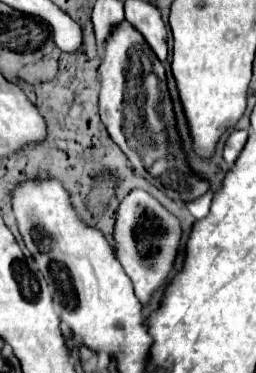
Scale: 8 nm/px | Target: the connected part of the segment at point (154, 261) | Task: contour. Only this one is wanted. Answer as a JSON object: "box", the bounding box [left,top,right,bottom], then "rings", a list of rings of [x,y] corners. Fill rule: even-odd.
{"box":[114,189,182,305],"rings":[[[132,189],[118,205],[114,225],[114,251],[126,275],[134,283],[134,293],[146,305],[158,289],[164,289],[174,277],[174,263],[180,253],[182,227],[180,221],[164,209],[150,193]]]}

